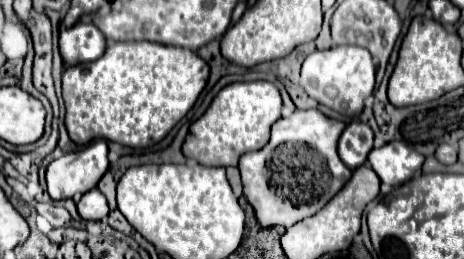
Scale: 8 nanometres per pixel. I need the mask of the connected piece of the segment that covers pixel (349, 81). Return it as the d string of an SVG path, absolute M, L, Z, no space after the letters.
M336 46L310 54L302 64L300 86L304 92L314 98L318 104L328 106L330 110L354 118L364 110L364 100L374 92L374 74L376 66L366 48L360 46Z

